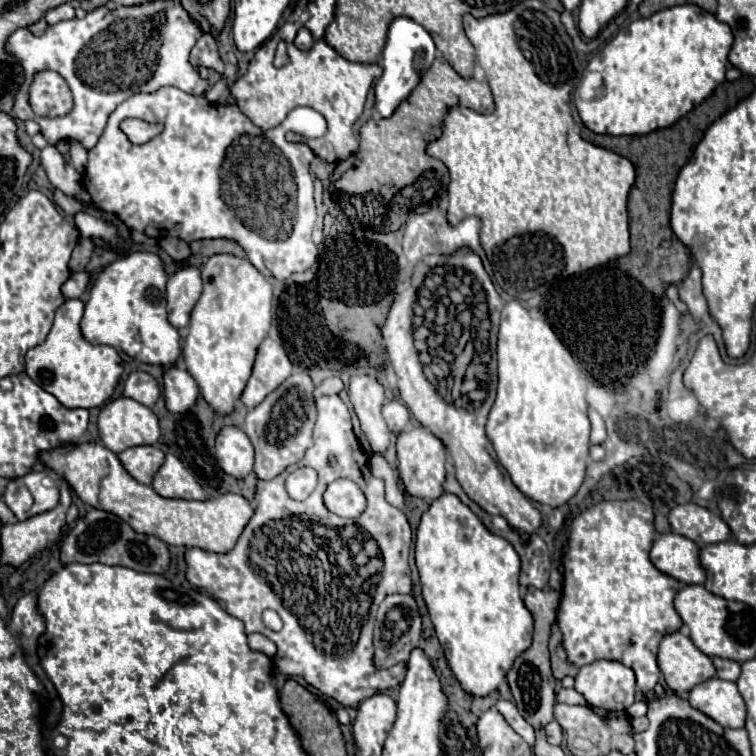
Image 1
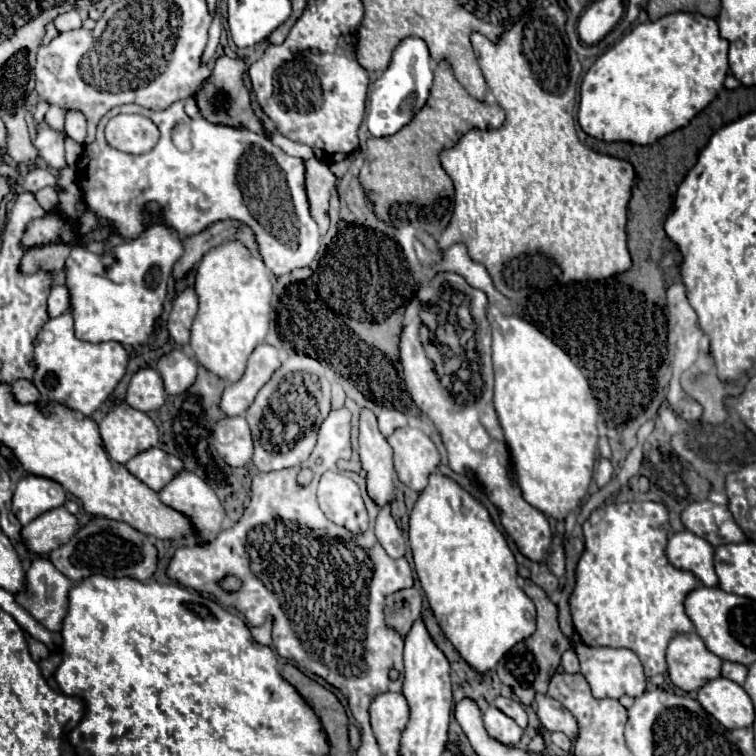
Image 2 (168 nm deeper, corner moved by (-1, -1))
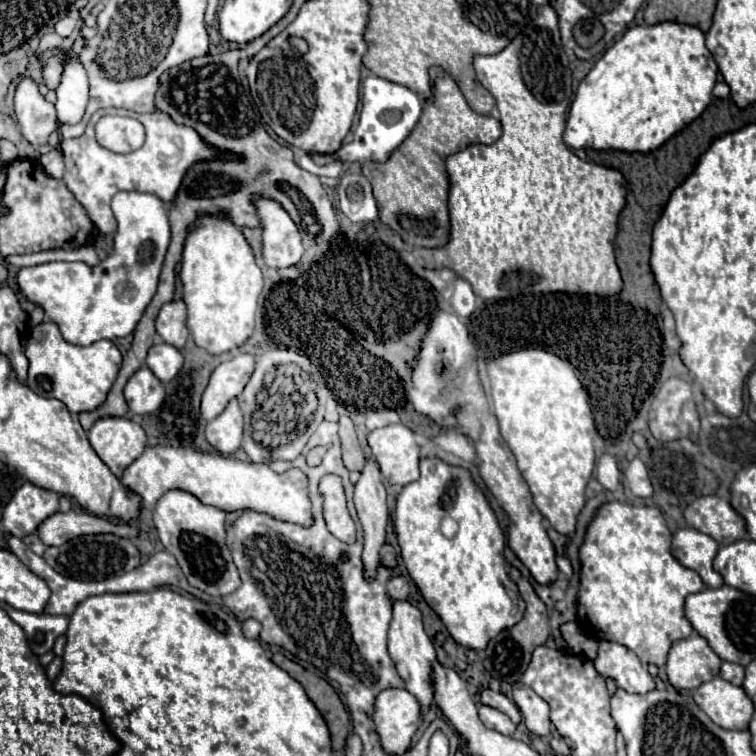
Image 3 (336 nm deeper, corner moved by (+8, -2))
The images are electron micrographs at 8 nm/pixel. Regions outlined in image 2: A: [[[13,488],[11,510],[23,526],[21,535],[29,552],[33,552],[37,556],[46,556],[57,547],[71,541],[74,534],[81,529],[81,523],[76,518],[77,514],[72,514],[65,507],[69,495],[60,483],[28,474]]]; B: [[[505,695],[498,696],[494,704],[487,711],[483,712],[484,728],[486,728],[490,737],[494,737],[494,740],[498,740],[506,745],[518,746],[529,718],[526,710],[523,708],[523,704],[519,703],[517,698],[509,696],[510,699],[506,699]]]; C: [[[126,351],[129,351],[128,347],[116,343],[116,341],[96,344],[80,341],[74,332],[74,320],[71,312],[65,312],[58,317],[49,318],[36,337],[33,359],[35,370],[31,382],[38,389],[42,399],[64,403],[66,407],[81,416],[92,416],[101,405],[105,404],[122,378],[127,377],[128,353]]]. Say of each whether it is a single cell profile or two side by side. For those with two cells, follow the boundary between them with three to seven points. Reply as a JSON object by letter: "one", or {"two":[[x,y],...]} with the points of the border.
{"A":{"two":[[64,506],[56,506],[46,510],[23,526]]},"B":{"two":[[494,704],[520,727],[524,728]]},"C":"one"}

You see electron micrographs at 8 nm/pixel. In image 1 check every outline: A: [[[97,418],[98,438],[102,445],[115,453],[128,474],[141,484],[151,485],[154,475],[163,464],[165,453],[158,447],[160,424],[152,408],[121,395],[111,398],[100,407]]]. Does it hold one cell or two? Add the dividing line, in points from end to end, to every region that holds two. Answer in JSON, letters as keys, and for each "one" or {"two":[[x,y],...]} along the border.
{"A":{"two":[[157,445],[132,445],[116,454]]}}

